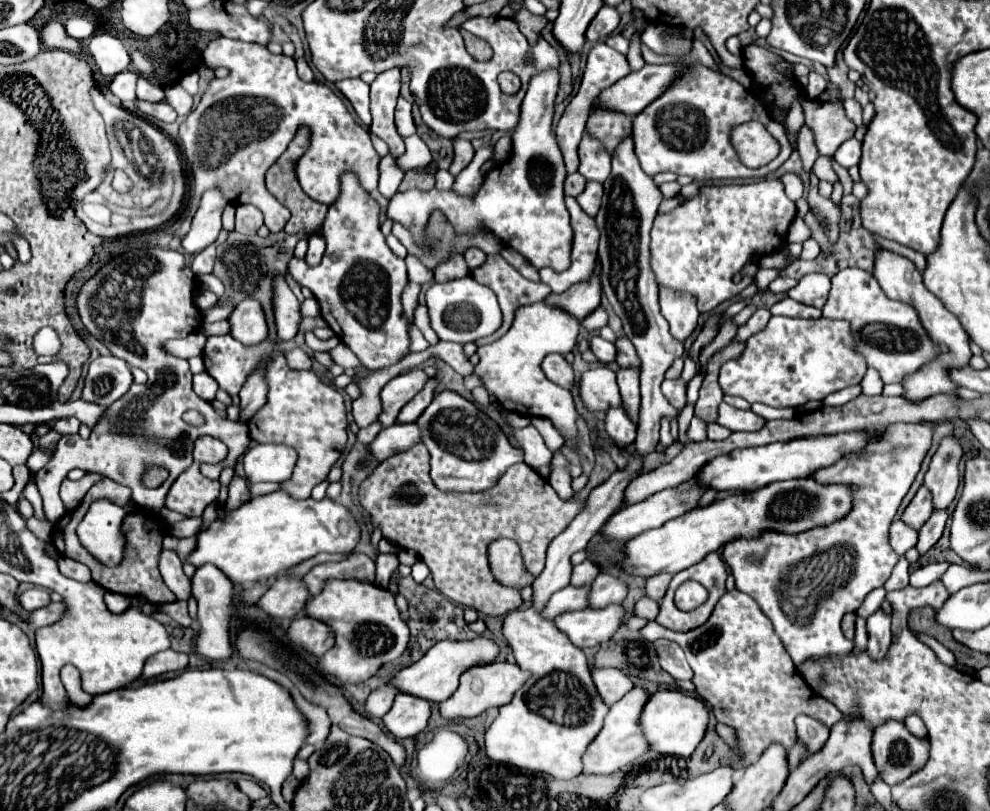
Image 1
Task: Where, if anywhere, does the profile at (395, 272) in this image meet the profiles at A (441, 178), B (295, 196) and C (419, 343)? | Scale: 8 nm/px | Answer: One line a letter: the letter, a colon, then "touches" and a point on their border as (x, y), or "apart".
A: apart
B: touches (324, 218)
C: touches (409, 337)

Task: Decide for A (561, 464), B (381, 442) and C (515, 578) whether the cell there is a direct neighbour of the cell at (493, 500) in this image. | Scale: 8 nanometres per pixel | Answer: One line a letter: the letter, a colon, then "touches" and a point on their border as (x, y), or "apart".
A: touches (557, 493)
B: touches (400, 452)
C: touches (522, 561)

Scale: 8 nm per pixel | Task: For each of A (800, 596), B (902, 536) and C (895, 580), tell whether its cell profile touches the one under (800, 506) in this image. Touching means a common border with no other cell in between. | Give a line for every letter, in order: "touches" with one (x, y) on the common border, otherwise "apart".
A: touches (813, 527)
B: apart
C: apart

